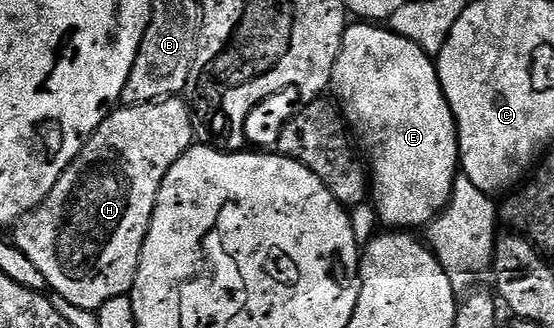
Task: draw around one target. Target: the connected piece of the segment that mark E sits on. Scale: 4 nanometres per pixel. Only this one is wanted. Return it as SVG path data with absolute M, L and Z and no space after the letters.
M353 23L348 26L343 35L343 43L339 47L339 55L335 59L335 67L333 68L333 79L331 82L331 93L339 102L339 108L352 132L359 138L360 144L369 148L369 157L367 153L367 161L371 166L371 204L377 211L377 216L382 222L385 221L386 226L398 227L403 231L416 230L418 227L424 227L445 208L449 202L449 196L453 190L453 178L459 173L459 150L457 147L457 125L453 121L453 112L445 98L445 92L441 90L441 81L437 77L437 67L434 58L424 52L414 42L409 41L405 37L394 33L388 27L382 27L377 23Z

